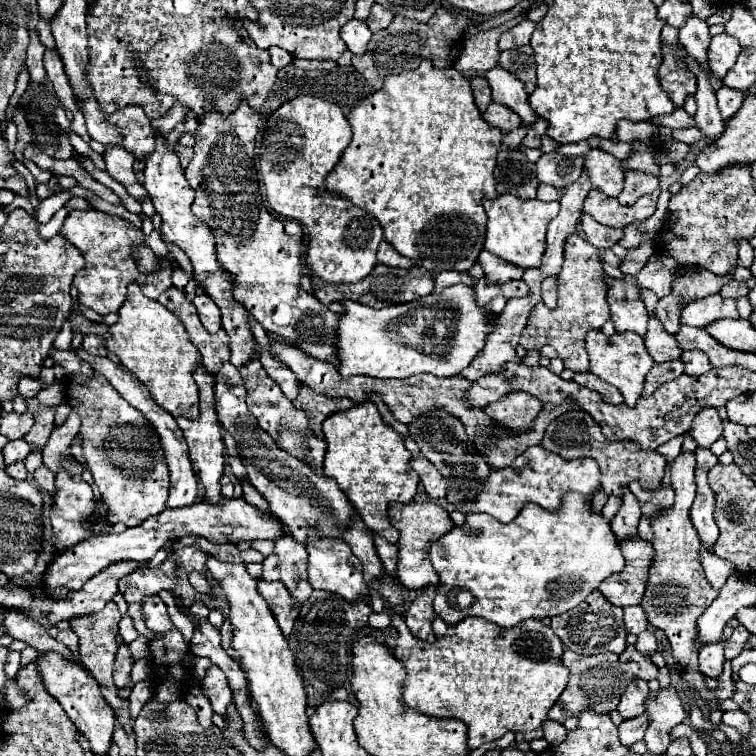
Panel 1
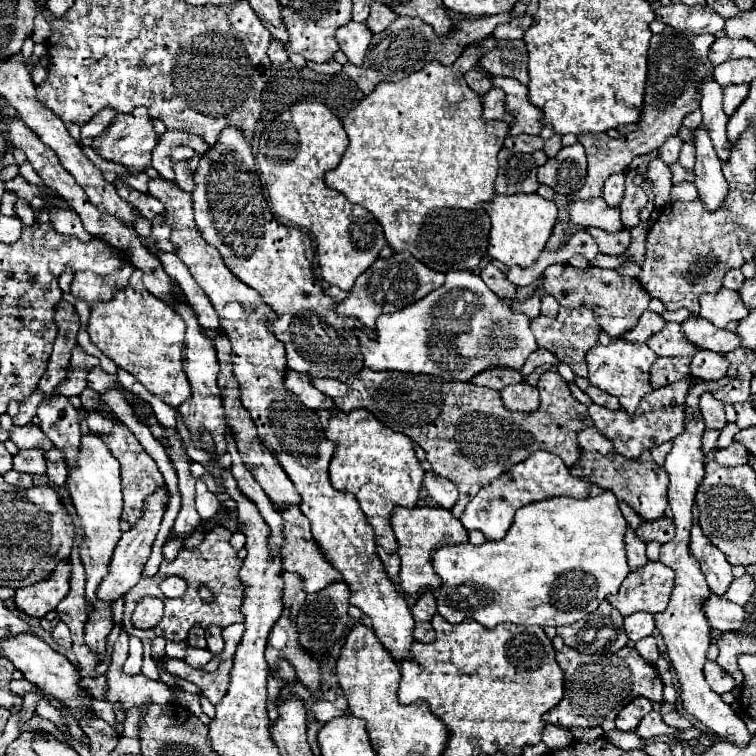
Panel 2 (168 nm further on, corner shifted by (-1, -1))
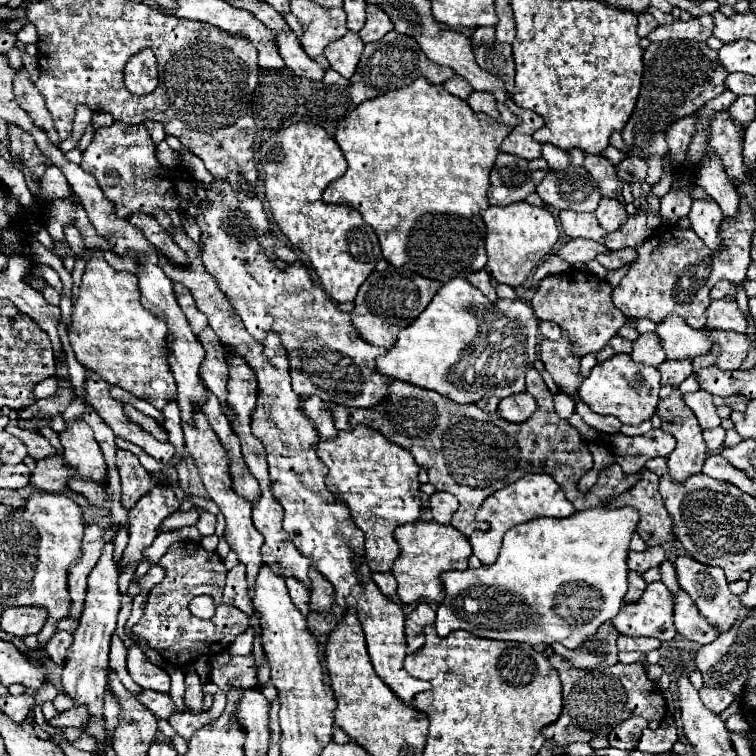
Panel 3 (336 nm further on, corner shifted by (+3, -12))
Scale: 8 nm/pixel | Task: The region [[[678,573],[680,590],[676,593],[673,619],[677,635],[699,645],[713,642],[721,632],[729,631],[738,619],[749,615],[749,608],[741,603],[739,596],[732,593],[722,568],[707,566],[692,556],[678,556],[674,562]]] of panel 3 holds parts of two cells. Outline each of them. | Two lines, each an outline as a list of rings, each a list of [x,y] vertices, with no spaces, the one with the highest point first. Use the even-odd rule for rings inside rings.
[[[689,555],[678,556],[674,564],[681,590],[690,595],[700,614],[719,631],[729,631],[729,628],[733,627],[738,619],[745,619],[749,615],[749,608],[745,608],[739,596],[734,595],[730,590],[728,579],[722,568],[707,566],[707,564],[702,564],[701,561],[695,560]]]
[[[681,589],[675,596],[673,619],[677,635],[699,645],[710,644],[721,633],[700,614],[690,595]]]

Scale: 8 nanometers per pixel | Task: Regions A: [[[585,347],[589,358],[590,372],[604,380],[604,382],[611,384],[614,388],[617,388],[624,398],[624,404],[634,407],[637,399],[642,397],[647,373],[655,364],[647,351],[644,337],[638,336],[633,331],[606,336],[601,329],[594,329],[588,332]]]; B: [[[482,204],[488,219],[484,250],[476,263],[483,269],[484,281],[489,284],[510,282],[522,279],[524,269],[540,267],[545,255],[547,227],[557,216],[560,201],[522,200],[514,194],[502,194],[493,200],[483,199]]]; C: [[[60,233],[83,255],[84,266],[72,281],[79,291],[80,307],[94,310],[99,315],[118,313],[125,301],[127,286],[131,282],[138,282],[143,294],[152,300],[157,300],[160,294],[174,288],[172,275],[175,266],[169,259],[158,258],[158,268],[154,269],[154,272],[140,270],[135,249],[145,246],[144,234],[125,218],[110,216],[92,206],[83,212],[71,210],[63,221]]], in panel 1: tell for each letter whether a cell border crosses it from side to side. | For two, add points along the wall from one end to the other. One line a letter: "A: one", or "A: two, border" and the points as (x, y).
A: one
B: two, border (484, 250), (486, 249), (523, 269)
C: one

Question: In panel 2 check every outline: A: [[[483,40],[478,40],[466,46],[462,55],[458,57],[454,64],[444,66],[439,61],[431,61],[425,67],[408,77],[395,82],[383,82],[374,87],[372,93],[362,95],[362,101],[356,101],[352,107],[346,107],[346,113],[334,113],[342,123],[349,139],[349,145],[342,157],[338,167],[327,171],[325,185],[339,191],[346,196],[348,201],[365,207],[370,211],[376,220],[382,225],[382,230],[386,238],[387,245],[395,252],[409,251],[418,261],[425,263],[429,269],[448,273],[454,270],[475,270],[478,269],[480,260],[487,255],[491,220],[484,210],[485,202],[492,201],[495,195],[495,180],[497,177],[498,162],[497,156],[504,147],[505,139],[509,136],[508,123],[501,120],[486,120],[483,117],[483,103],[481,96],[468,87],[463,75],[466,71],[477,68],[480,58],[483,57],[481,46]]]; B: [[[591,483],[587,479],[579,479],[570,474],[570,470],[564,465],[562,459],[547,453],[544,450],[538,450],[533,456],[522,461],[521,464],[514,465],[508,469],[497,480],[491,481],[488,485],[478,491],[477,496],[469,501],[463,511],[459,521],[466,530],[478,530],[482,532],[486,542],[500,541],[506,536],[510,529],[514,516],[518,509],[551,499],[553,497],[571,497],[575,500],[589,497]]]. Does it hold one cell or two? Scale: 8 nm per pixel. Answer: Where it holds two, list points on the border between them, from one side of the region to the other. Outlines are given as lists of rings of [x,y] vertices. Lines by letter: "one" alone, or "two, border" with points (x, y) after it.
A: one
B: one

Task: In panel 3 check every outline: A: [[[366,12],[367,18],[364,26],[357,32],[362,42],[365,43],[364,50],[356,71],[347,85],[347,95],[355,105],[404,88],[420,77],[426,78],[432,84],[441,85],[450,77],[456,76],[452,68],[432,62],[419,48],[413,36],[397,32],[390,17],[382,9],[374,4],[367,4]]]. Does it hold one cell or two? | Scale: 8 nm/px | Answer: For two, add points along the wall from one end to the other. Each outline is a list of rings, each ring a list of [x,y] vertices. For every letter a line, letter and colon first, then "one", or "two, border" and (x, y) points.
A: two, border (393, 29), (379, 39), (365, 43)

